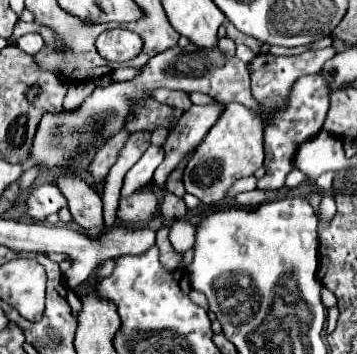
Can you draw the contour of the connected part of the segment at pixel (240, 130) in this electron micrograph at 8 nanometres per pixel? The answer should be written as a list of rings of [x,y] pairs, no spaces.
[[[229,103],[221,113],[221,119],[217,119],[213,129],[209,129],[187,163],[183,173],[185,191],[199,197],[205,205],[215,205],[237,179],[253,175],[263,165],[263,157],[263,119],[243,105]]]

